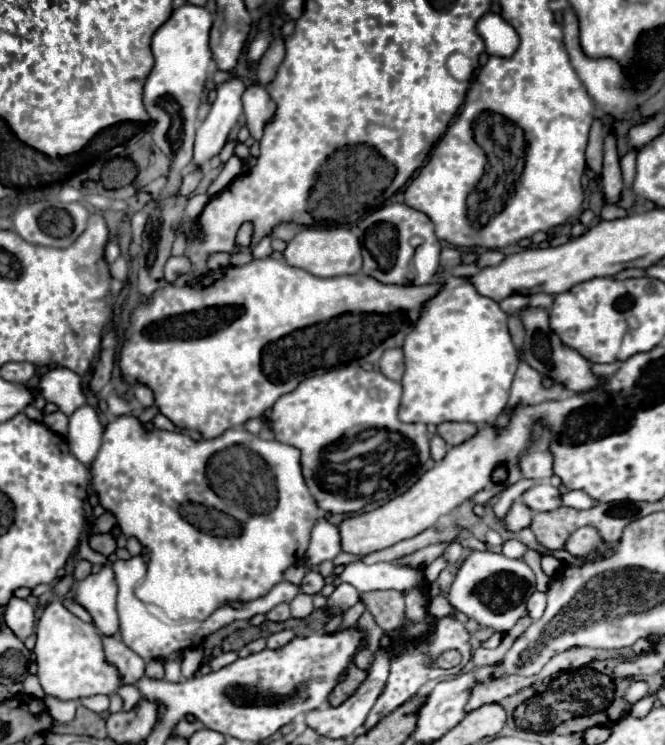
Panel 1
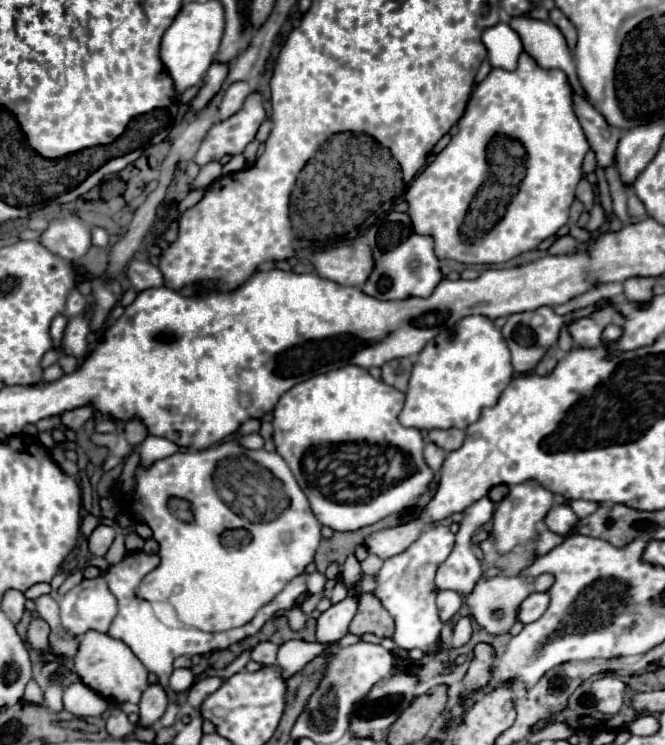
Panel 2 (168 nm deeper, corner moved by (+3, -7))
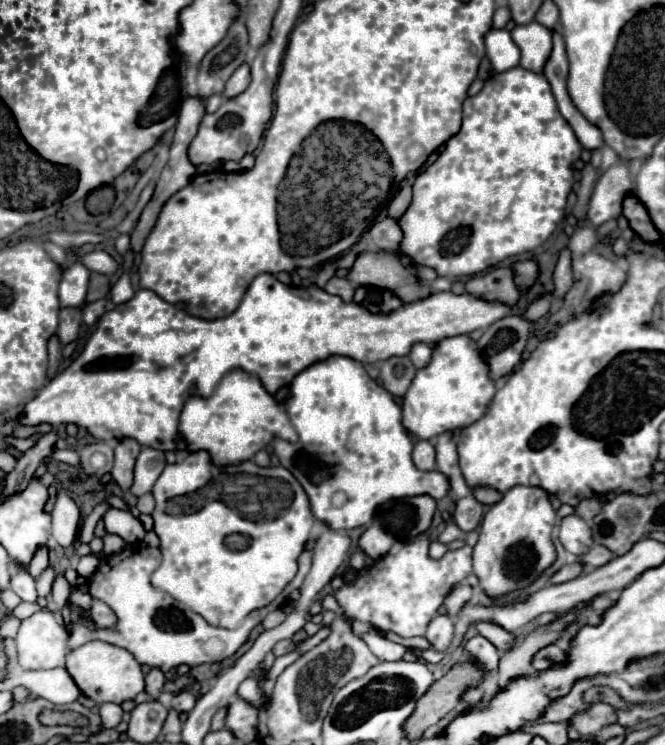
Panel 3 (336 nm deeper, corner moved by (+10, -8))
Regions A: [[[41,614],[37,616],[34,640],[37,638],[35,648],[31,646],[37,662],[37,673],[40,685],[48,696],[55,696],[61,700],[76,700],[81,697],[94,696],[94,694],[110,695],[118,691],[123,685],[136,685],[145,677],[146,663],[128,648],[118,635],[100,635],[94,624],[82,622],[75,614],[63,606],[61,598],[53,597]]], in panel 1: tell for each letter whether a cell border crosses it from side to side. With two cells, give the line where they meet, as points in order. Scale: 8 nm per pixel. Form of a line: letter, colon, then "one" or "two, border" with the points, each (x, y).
A: two, border (101, 635), (100, 640), (104, 658), (117, 673), (120, 685)

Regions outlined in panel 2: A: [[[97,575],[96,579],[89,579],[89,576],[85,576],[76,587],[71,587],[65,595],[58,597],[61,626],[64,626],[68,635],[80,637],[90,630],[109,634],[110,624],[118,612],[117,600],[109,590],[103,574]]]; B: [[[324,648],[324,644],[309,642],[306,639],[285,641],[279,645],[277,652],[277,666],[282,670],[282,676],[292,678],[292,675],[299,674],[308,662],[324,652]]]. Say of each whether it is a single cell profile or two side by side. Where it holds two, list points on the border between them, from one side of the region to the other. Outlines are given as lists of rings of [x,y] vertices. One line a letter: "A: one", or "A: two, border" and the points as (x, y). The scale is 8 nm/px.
A: one
B: one

